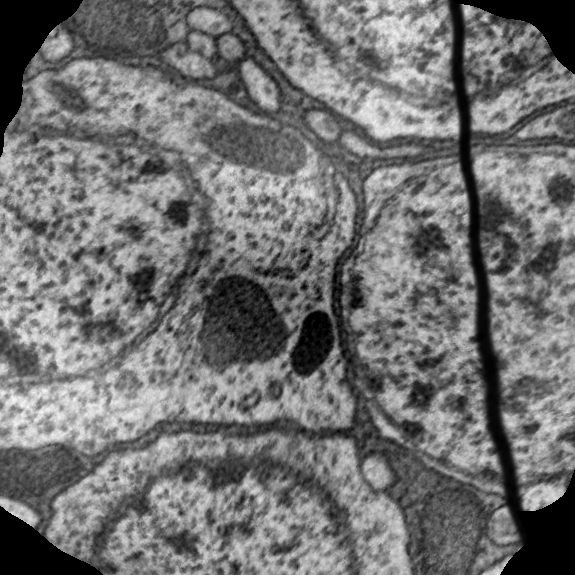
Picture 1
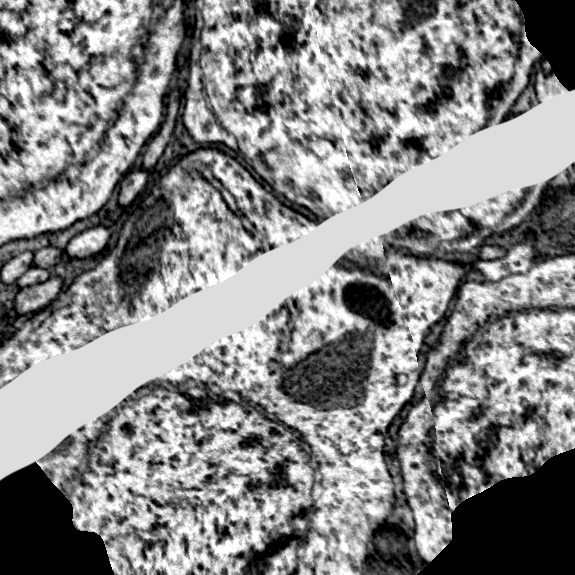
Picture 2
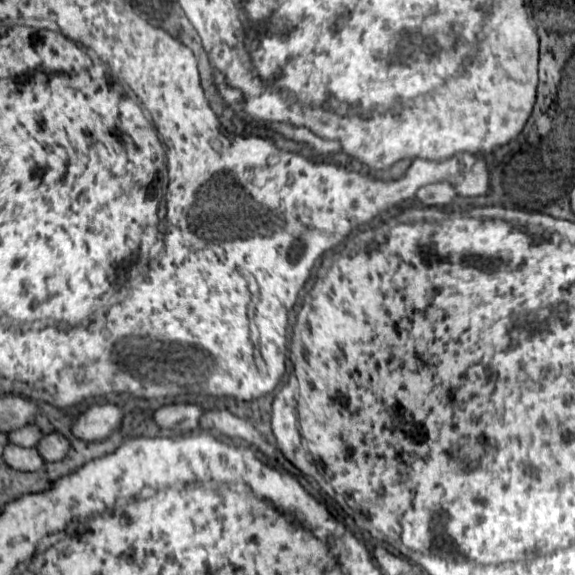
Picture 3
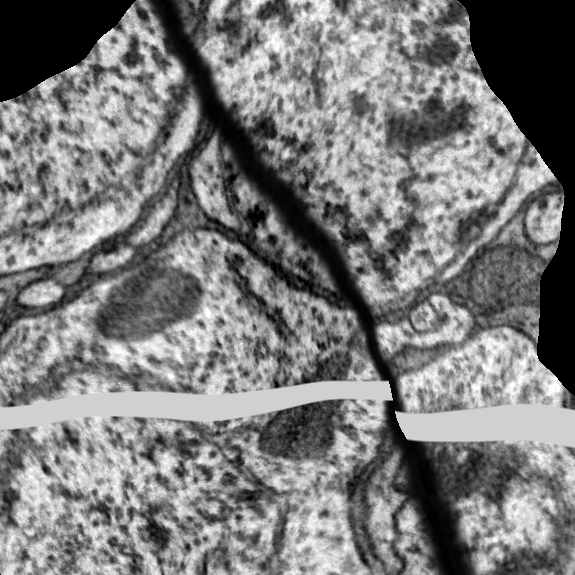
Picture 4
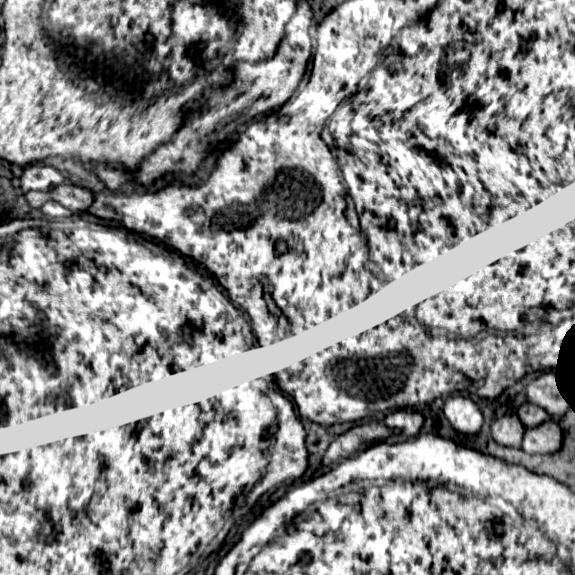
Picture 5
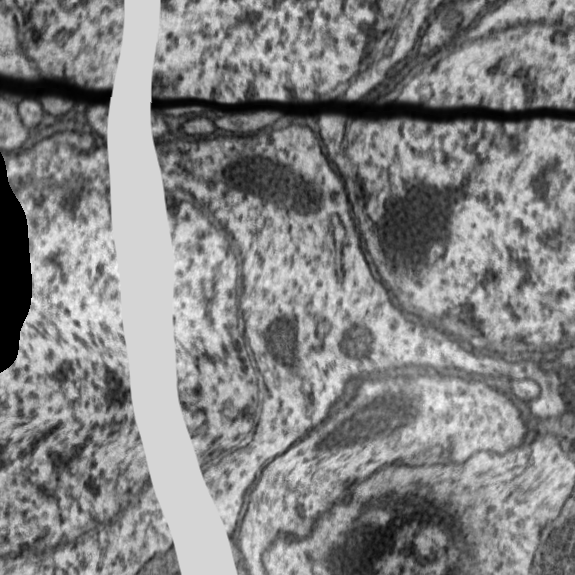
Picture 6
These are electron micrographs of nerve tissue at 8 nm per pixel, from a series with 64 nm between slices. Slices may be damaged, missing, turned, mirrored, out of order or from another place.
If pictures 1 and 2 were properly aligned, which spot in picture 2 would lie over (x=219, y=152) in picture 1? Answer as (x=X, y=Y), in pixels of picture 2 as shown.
(x=131, y=302)

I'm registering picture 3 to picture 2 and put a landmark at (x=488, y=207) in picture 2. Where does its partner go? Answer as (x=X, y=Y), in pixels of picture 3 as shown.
(x=466, y=231)

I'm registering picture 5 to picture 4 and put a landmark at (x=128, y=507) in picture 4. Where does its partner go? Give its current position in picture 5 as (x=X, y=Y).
(x=460, y=199)

